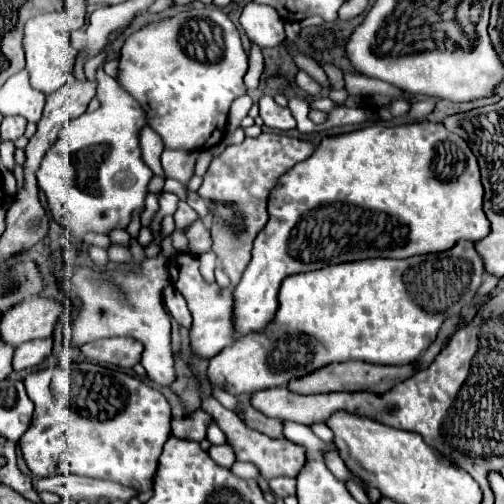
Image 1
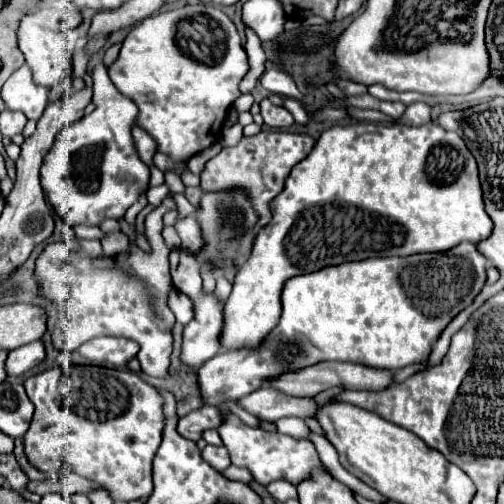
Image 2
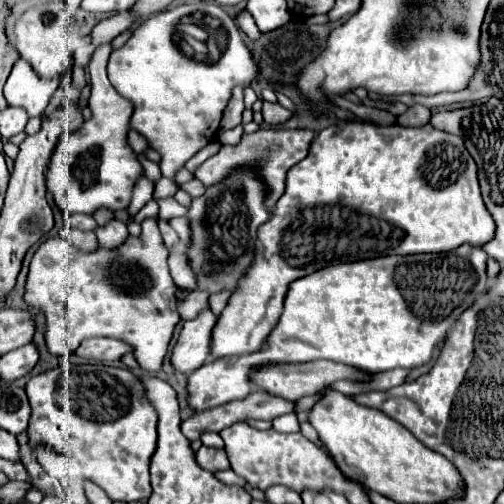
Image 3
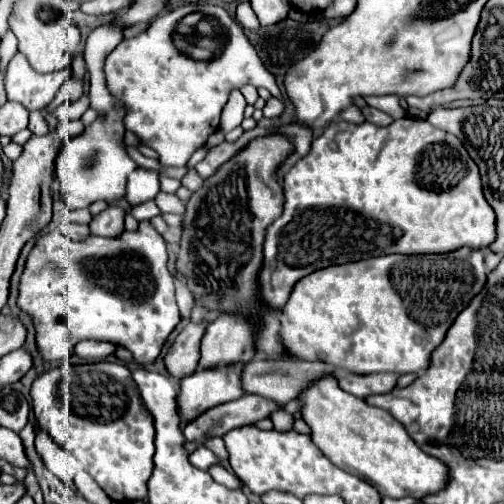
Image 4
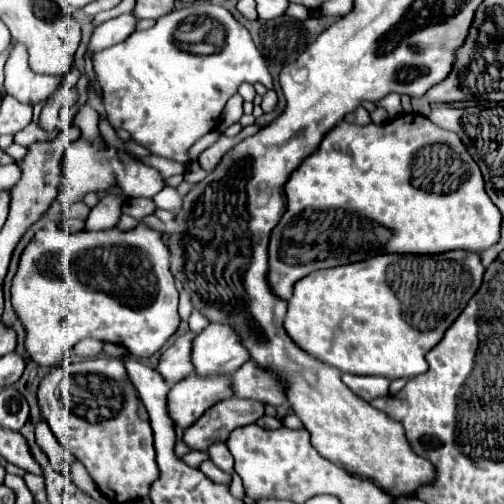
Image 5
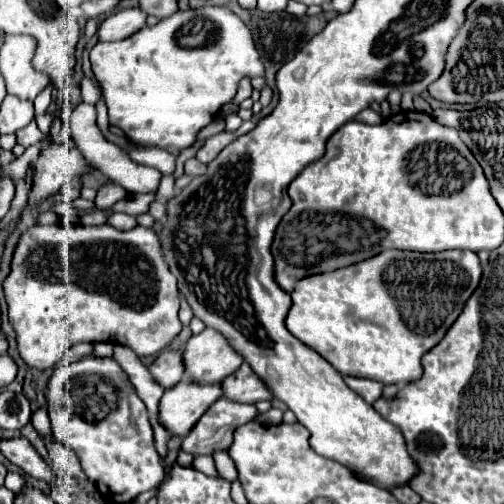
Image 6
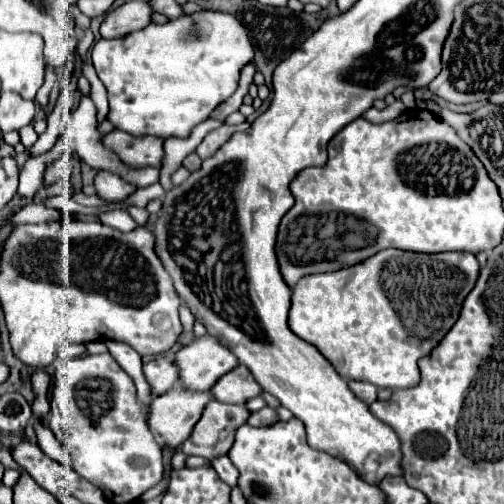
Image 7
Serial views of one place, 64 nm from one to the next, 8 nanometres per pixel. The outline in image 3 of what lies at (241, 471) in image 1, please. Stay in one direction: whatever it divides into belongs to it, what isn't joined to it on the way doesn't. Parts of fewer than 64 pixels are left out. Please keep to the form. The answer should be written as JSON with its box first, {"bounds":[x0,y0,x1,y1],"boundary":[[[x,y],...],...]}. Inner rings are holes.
{"bounds":[214,470,244,486],"boundary":[[[218,470],[218,472],[214,472],[214,476],[216,478],[220,478],[224,484],[228,484],[228,486],[244,486],[244,480],[240,480],[238,476],[236,476],[236,472],[232,472],[232,470]]]}

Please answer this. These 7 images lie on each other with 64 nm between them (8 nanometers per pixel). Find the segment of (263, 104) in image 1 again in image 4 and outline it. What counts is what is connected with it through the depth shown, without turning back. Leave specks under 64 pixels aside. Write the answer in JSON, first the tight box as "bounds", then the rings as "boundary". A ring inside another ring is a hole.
{"bounds":[264,96,284,118],"boundary":[[[272,96],[272,98],[266,102],[266,106],[264,106],[264,116],[266,116],[266,118],[274,118],[274,116],[282,114],[282,110],[284,110],[284,104],[282,104],[278,98]]]}

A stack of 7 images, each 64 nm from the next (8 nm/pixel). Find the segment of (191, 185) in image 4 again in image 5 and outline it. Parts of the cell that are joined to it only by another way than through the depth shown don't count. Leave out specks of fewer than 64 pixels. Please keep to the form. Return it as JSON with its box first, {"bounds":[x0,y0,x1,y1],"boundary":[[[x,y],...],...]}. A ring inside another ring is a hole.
{"bounds":[184,160,208,184],"boundary":[[[194,160],[194,162],[188,162],[186,164],[186,172],[184,172],[184,180],[190,182],[190,184],[196,184],[200,182],[208,172],[204,168],[200,168],[200,164]]]}

